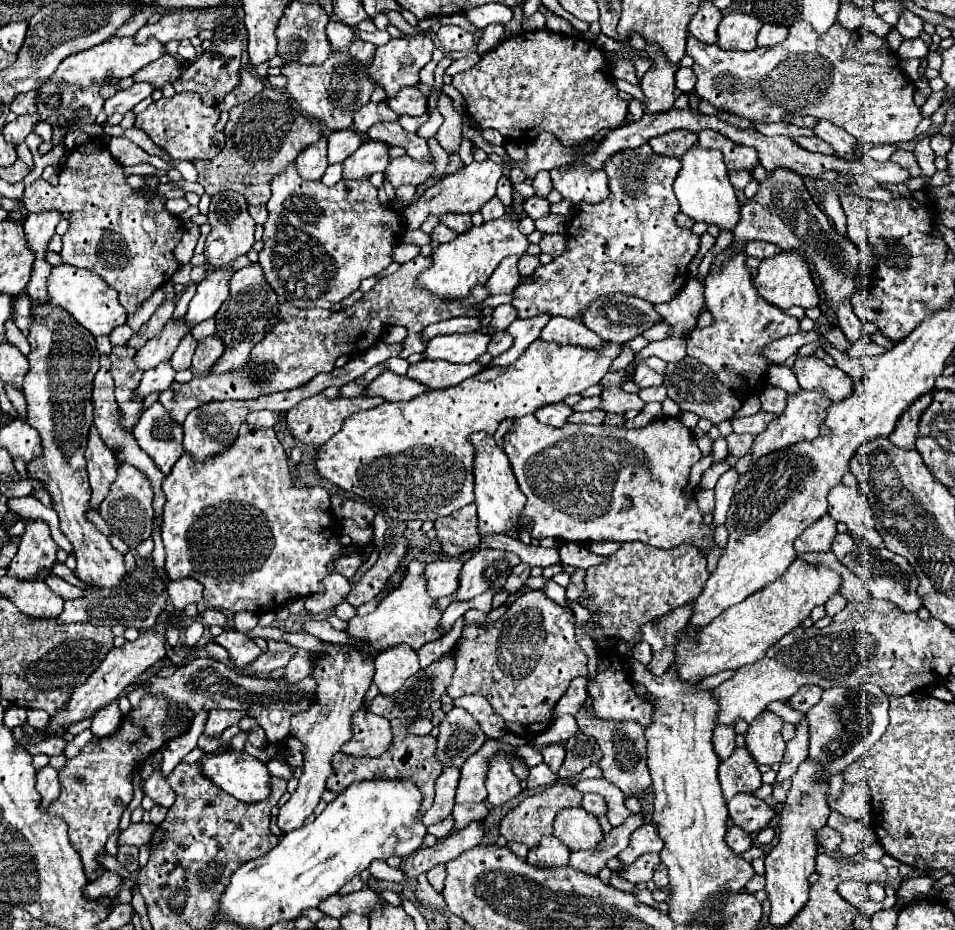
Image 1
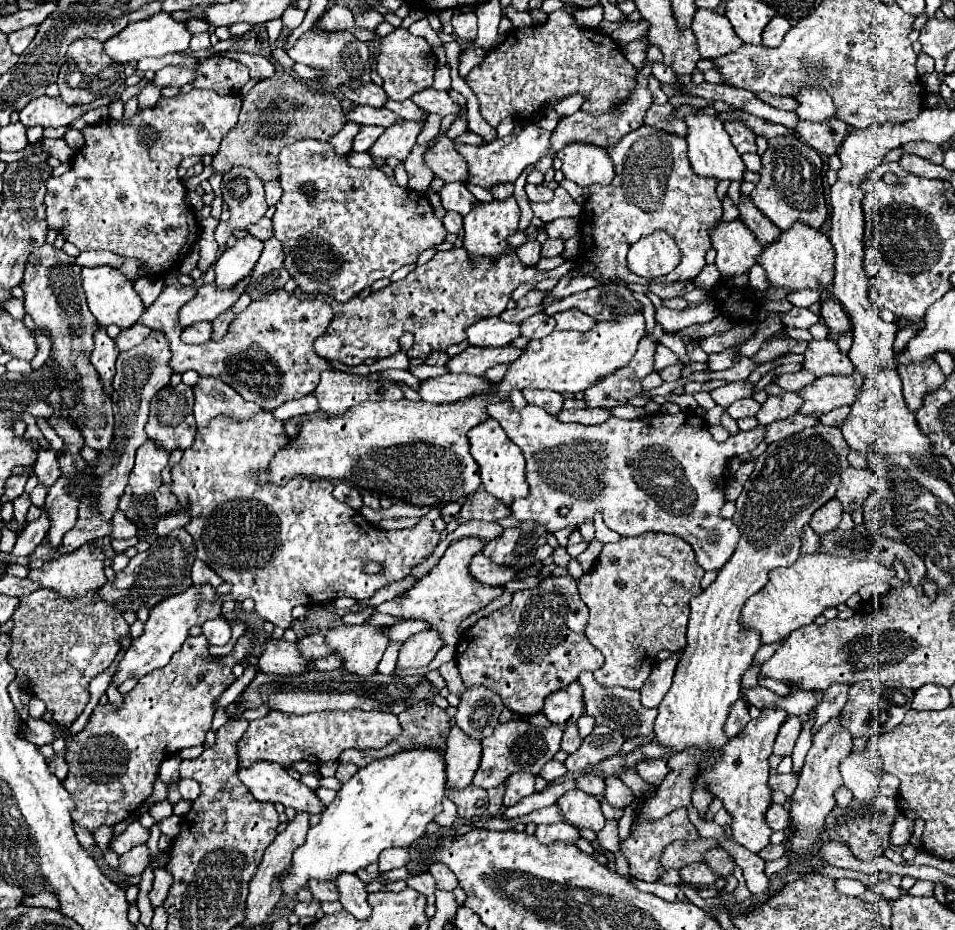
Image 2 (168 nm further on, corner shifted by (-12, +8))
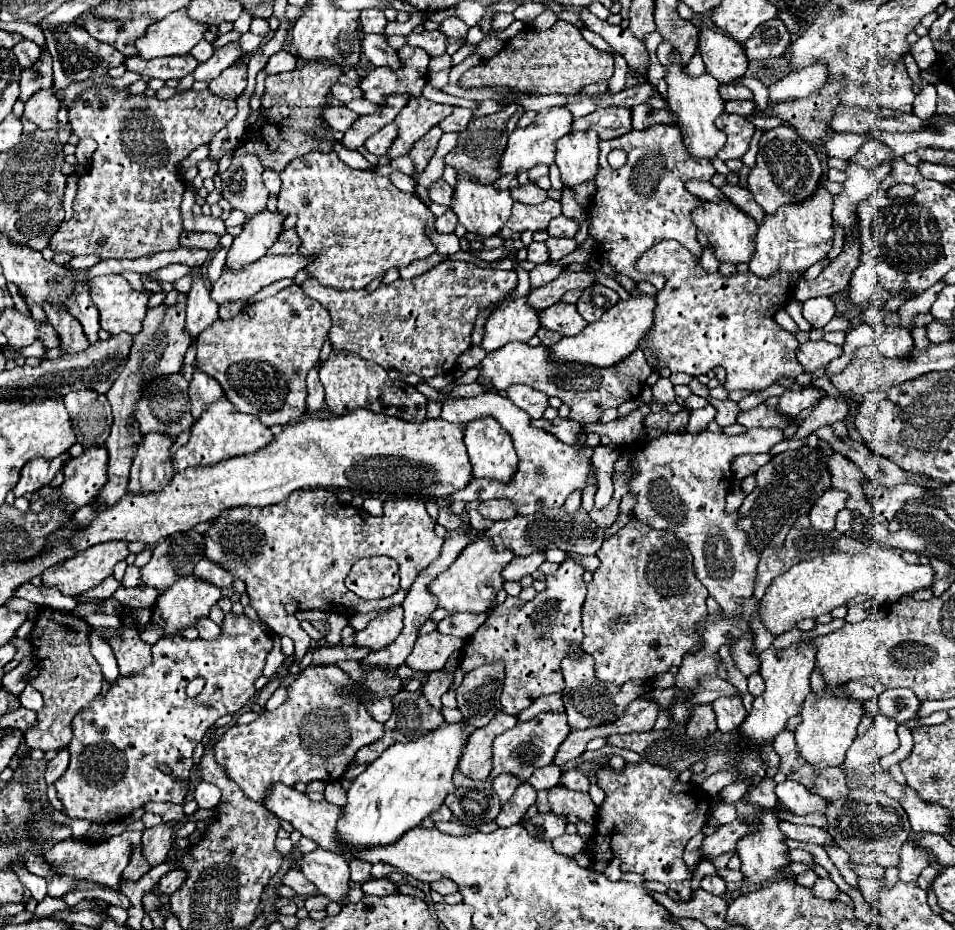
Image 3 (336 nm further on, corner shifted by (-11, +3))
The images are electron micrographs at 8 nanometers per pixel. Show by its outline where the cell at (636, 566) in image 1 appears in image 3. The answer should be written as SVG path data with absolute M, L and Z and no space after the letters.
M630 520L612 538L604 540L596 554L600 566L588 584L588 594L582 606L582 648L594 658L596 678L622 686L630 680L650 680L665 673L670 666L679 667L684 654L696 646L694 624L706 618L708 590L700 584L692 570L692 554L672 532L652 530L644 522Z

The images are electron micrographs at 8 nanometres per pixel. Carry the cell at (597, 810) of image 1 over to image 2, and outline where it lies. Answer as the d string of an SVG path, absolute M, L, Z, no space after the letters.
M581 773L579 777L575 777L575 787L585 793L591 793L595 797L601 797L605 791L605 779L591 775L591 773Z

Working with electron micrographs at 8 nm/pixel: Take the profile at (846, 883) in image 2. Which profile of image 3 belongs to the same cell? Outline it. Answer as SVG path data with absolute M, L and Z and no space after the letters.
M818 878L812 890L818 898L824 898L824 900L836 900L836 896L840 894L840 888L830 878Z

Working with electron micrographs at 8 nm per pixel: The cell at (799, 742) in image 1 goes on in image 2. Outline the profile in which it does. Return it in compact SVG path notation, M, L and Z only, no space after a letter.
M835 683L831 685L827 691L823 691L823 701L817 705L815 709L815 727L813 727L813 733L817 733L817 729L827 723L833 715L839 715L845 701L847 701L847 693L849 693L849 685L841 685L841 683Z

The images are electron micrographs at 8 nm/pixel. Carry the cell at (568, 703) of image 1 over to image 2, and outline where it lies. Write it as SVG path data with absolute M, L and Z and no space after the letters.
M575 681L565 689L559 689L557 693L551 693L541 709L541 713L551 723L561 725L573 725L583 715L583 693L581 685Z

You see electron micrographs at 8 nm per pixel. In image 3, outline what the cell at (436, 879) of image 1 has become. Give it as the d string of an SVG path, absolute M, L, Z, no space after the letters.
M438 880L438 882L432 882L432 884L430 884L430 888L432 888L432 890L436 890L438 894L442 894L442 896L448 896L448 894L458 892L456 882L452 882L452 880Z

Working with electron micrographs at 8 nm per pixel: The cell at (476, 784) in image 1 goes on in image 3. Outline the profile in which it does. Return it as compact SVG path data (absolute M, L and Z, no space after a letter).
M540 714L530 722L520 722L514 728L506 730L504 734L494 738L492 744L492 772L488 780L500 774L512 774L520 782L526 782L534 770L552 764L558 746L570 734L570 726L566 722L566 714Z

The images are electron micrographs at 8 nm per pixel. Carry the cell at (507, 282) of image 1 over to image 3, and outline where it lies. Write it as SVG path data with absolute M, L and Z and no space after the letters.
M532 242L528 246L528 262L532 262L532 264L548 262L548 250L546 250L544 242Z

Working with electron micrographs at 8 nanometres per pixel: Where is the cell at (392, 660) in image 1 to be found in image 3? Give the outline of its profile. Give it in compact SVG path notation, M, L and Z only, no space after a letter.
M430 632L426 636L418 636L410 656L406 658L406 666L414 668L418 672L442 670L448 656L454 650L460 650L462 646L464 646L462 638L444 636L440 632Z

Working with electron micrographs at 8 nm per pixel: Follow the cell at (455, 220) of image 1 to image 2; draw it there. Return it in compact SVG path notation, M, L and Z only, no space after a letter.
M445 183L439 191L439 197L441 197L441 205L445 209L451 209L451 211L457 211L461 215L469 213L473 209L473 205L477 205L479 201L471 195L471 191L465 189L463 183Z

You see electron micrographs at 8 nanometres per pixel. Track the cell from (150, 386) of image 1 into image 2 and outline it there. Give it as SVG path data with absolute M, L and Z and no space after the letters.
M167 285L161 291L161 295L157 297L157 301L151 307L147 307L145 313L141 315L143 325L147 325L151 329L159 329L167 335L167 339L171 343L171 351L173 351L171 367L175 373L185 373L187 369L193 369L201 377L217 377L217 379L225 381L227 385L231 385L237 393L241 393L241 397L245 401L253 401L253 403L261 405L261 409L273 411L279 405L283 405L285 401L299 399L299 397L313 393L315 387L319 385L321 371L331 369L331 365L323 357L319 357L313 349L315 339L319 335L323 335L327 331L329 323L333 321L333 309L327 301L323 301L323 299L301 301L295 297L295 293L287 293L285 289L275 289L263 299L253 299L251 305L235 317L235 321L229 325L227 335L221 337L219 341L207 341L205 345L185 345L179 339L177 313L181 311L181 305L185 305L185 301L193 299L193 293L197 293L197 289L193 285L185 285L185 287Z

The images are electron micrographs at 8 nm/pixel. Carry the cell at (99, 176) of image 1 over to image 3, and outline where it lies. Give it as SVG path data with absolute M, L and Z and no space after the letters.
M96 86L96 88L88 88L80 98L78 102L70 108L68 112L70 116L70 124L72 124L72 132L80 138L92 138L96 140L98 148L92 156L92 162L90 162L90 172L86 170L86 174L82 174L78 178L78 192L76 192L76 200L72 204L74 208L74 214L70 220L64 220L56 234L52 236L50 240L50 248L54 252L66 252L70 256L88 256L88 254L94 254L94 256L100 256L102 260L106 258L142 258L142 256L152 256L152 254L158 254L158 252L164 252L164 250L176 250L180 248L180 234L184 232L182 228L182 218L180 218L180 202L182 202L182 194L184 194L184 182L180 180L180 174L178 174L178 162L182 158L186 158L194 148L202 146L202 144L210 144L210 140L214 138L214 134L218 130L222 130L234 116L236 116L236 104L234 100L222 100L218 96L214 96L210 90L202 90L202 92L194 92L194 90L188 90L186 94L176 94L172 96L170 100L156 100L156 98L148 98L148 96L128 96L126 90L122 92L116 92L116 90L110 90L106 86Z

